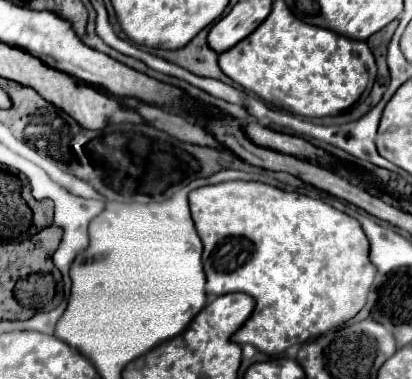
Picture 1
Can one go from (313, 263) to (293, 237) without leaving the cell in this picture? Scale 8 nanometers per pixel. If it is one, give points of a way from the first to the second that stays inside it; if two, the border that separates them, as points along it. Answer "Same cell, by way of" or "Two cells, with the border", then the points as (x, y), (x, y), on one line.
Same cell, by way of (307, 264), (305, 255)

